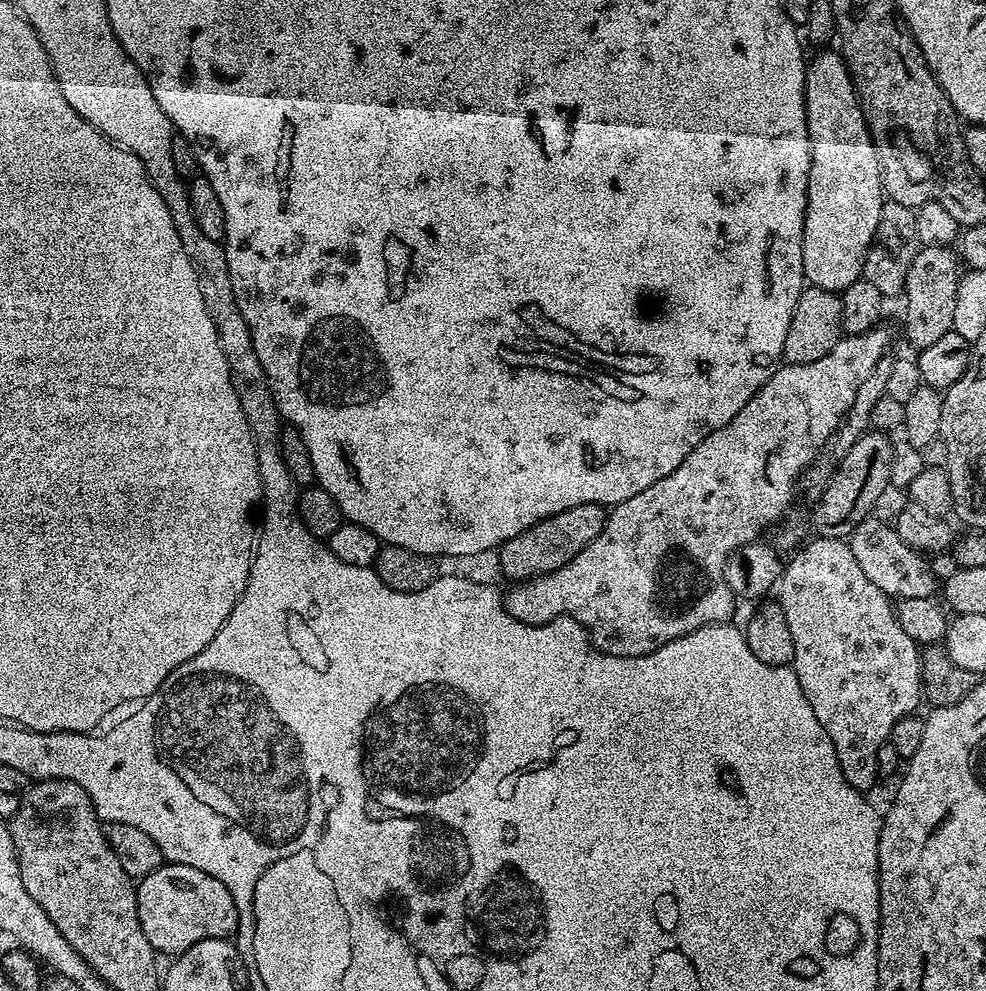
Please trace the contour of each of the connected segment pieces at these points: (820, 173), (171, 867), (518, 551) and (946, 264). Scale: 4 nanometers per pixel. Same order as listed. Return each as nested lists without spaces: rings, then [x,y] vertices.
[[[820,50],[816,57],[807,61],[804,70],[804,105],[806,106],[806,122],[808,123],[808,141],[810,142],[810,170],[808,171],[808,205],[806,206],[806,214],[804,215],[804,241],[802,242],[802,266],[804,267],[805,281],[811,287],[821,288],[827,292],[834,292],[842,294],[848,287],[855,281],[861,279],[864,275],[864,259],[868,253],[869,248],[872,247],[876,239],[876,227],[878,226],[878,218],[880,217],[880,207],[886,202],[886,197],[880,187],[880,167],[878,166],[878,154],[874,150],[874,142],[870,138],[870,130],[866,126],[866,118],[862,114],[862,106],[860,105],[860,99],[856,96],[856,88],[852,84],[852,75],[848,73],[848,67],[844,65],[843,55],[839,51],[833,50],[833,52],[824,52],[828,50]]]
[[[166,862],[154,874],[136,884],[136,909],[142,934],[157,953],[175,958],[203,940],[223,940],[240,927],[240,912],[234,898],[218,878],[194,870],[194,866]]]
[[[603,504],[570,506],[570,510],[554,514],[500,545],[500,568],[512,582],[530,580],[543,572],[558,570],[570,563],[579,552],[586,550],[586,546],[590,546],[590,542],[602,534],[607,521],[608,512]]]
[[[921,247],[913,256],[908,273],[904,275],[904,292],[908,305],[904,308],[904,336],[913,350],[938,342],[942,334],[952,331],[954,302],[961,275],[956,272],[958,256],[951,247]]]

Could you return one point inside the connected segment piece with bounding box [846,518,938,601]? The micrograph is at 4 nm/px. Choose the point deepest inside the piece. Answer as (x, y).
(897, 569)

